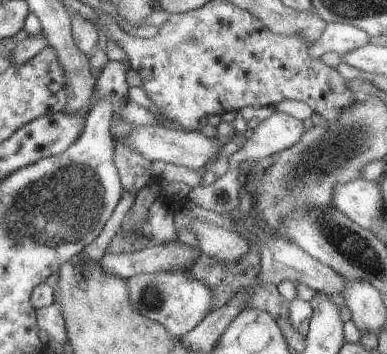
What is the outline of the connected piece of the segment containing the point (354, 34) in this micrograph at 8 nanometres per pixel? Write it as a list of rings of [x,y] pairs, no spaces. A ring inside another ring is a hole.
[[[330,22],[314,44],[314,53],[336,51],[343,54],[366,45],[370,38],[368,33],[356,26]]]

